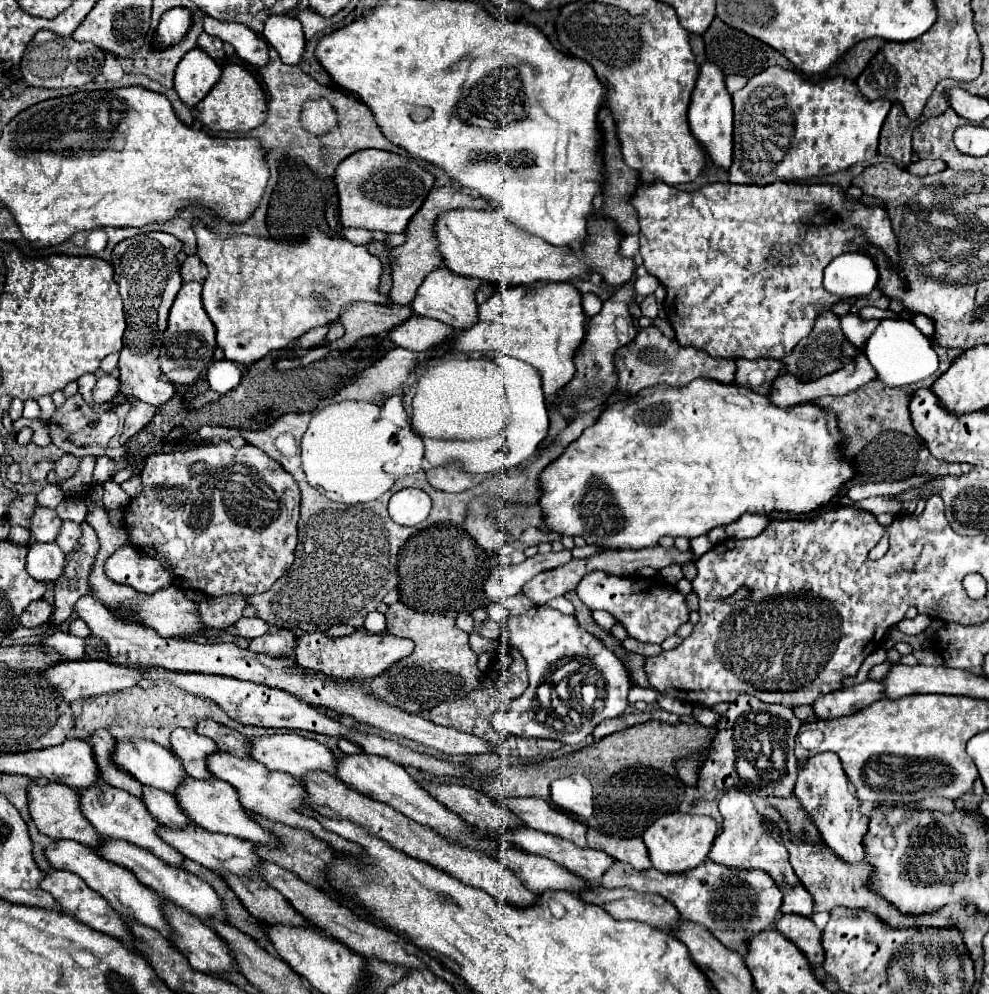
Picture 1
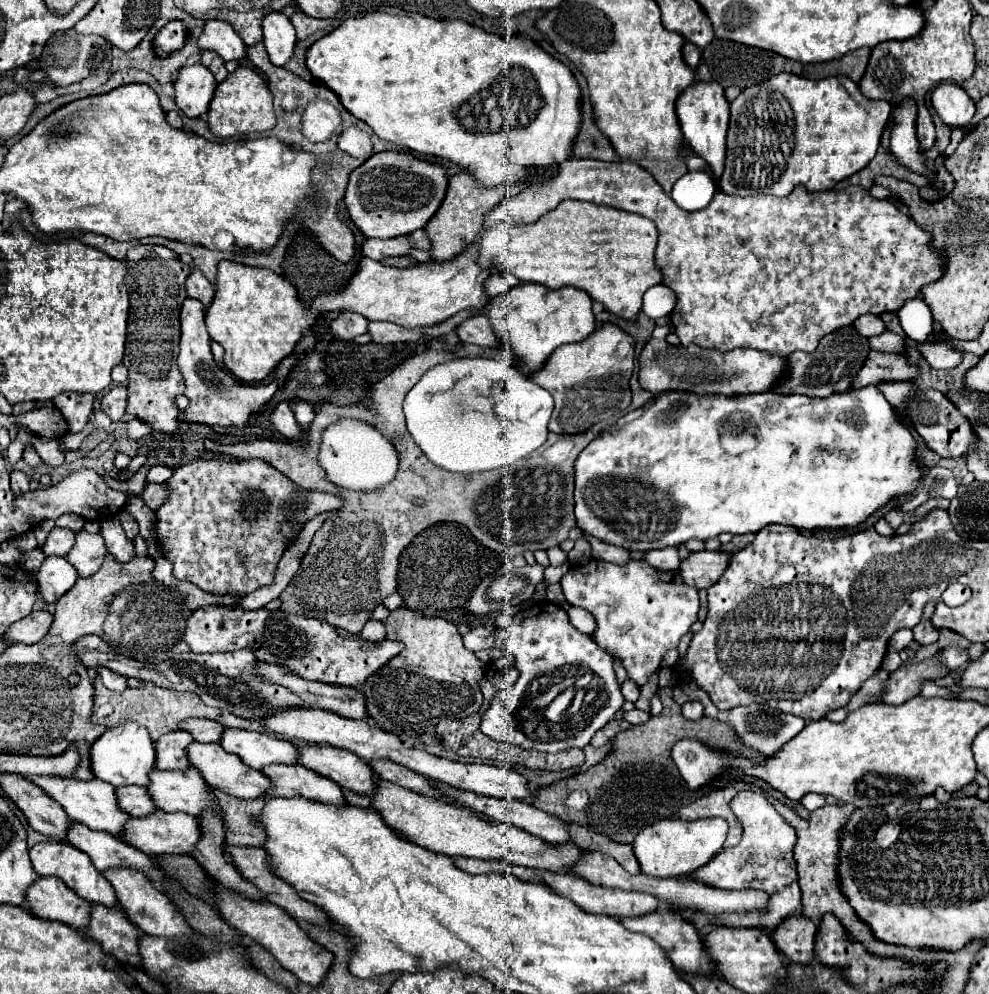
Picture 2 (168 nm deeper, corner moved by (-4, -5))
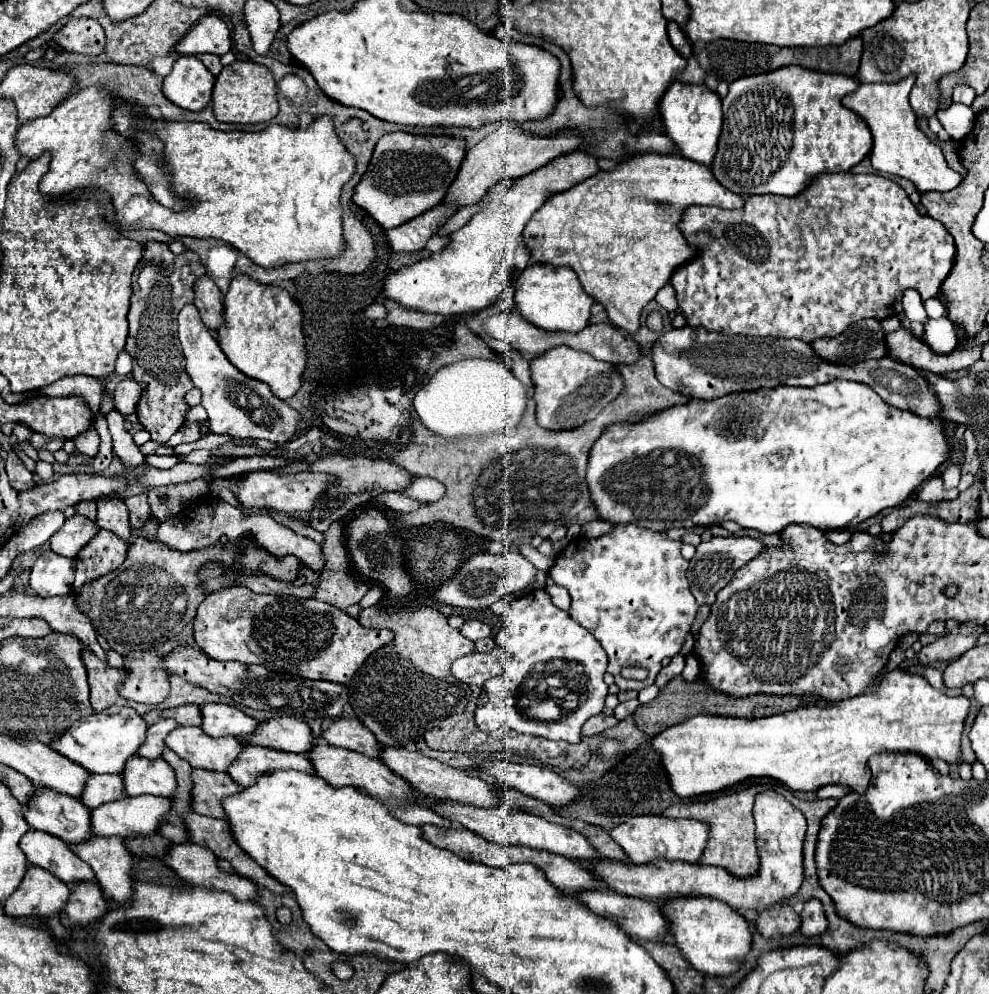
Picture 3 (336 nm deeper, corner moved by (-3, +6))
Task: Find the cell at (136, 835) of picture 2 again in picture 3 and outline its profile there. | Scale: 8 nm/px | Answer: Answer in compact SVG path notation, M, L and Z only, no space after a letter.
M127 796L123 800L101 804L99 808L91 810L91 822L95 836L119 836L119 838L131 838L131 836L149 836L159 832L161 824L165 822L165 816L171 810L169 798L155 798L155 796Z

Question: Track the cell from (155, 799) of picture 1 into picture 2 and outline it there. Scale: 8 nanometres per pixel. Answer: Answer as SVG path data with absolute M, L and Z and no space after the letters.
M120 787L116 789L116 799L120 803L120 809L126 811L132 817L144 817L152 811L156 811L152 799L148 797L146 787Z

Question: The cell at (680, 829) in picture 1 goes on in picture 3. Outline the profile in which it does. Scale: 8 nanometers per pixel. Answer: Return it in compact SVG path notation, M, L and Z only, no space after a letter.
M647 814L647 816L633 816L625 824L613 828L609 834L625 850L625 854L631 858L633 864L649 864L655 858L697 862L709 842L711 824L693 818L667 818L667 816Z

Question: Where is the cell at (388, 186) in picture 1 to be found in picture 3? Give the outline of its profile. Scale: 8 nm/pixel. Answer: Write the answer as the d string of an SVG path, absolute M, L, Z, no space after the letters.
M407 132L385 134L367 166L367 172L353 190L353 202L385 230L427 212L439 204L451 186L465 156L465 142L445 136L413 136Z

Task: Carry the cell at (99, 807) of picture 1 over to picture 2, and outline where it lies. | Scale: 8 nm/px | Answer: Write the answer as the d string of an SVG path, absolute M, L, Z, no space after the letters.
M32 775L26 779L30 779L32 783L36 783L42 791L48 793L48 797L52 797L54 801L58 801L64 811L68 813L68 817L72 821L84 823L90 829L96 831L106 831L110 835L120 837L124 831L124 823L130 815L126 815L124 811L120 811L118 801L116 801L116 789L100 779L90 779L90 781L78 781L74 777L44 777L44 775Z

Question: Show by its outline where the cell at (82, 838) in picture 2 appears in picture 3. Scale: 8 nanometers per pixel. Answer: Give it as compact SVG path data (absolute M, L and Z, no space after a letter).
M37 788L25 810L25 820L31 828L63 838L71 844L81 844L93 838L91 810L79 802L59 796L49 788Z

